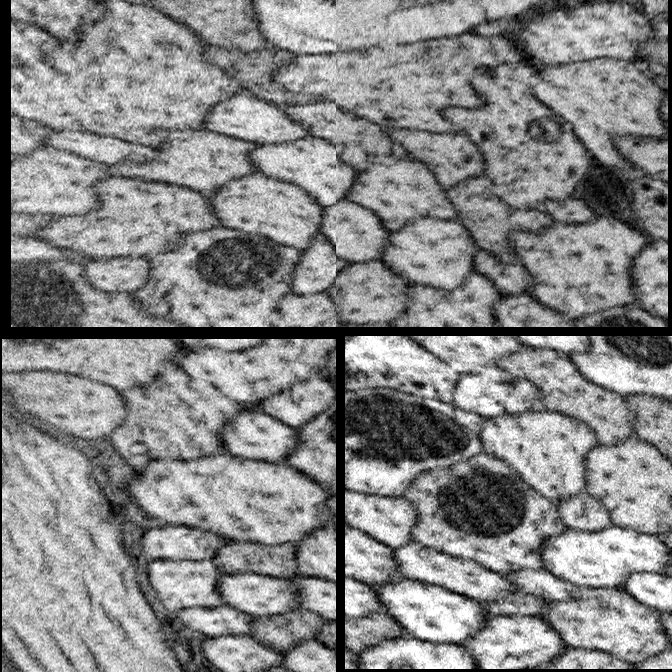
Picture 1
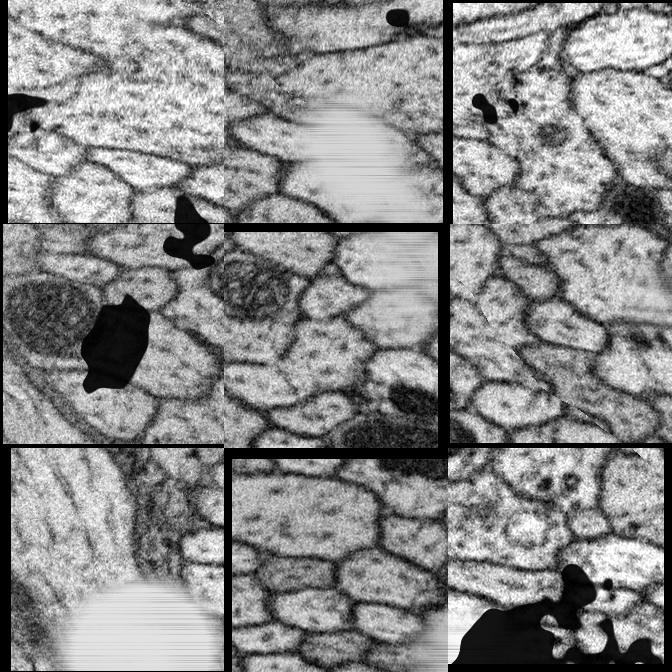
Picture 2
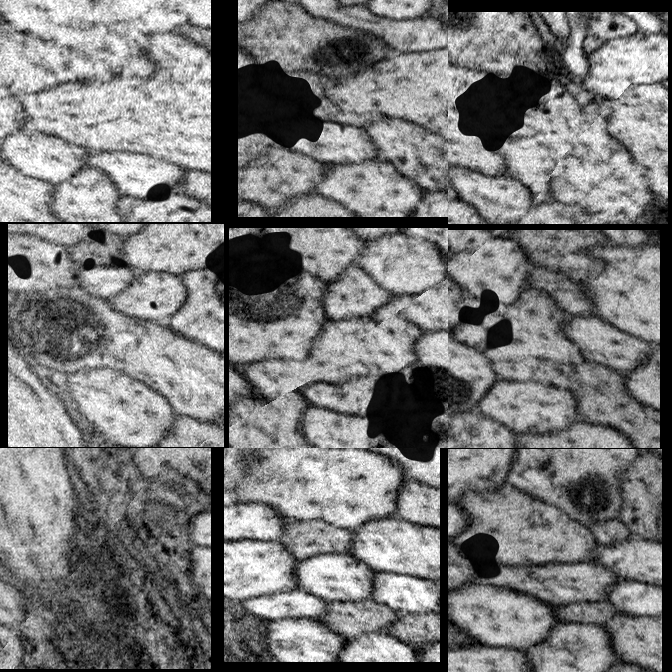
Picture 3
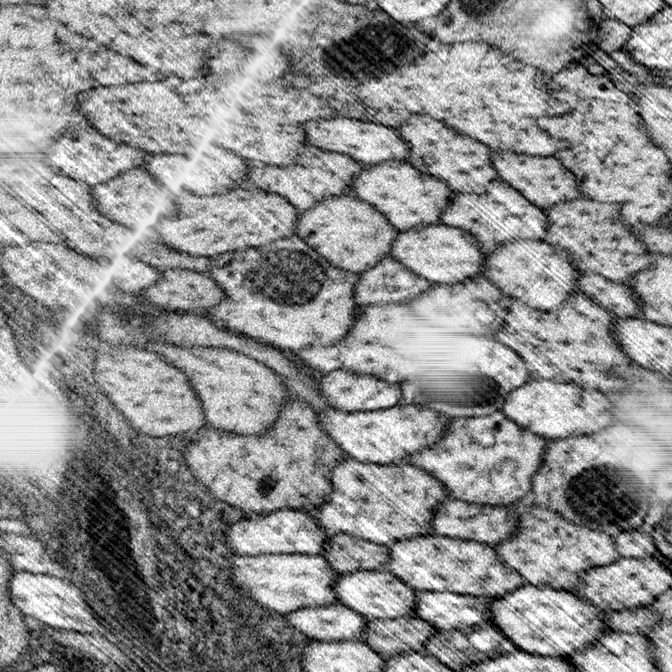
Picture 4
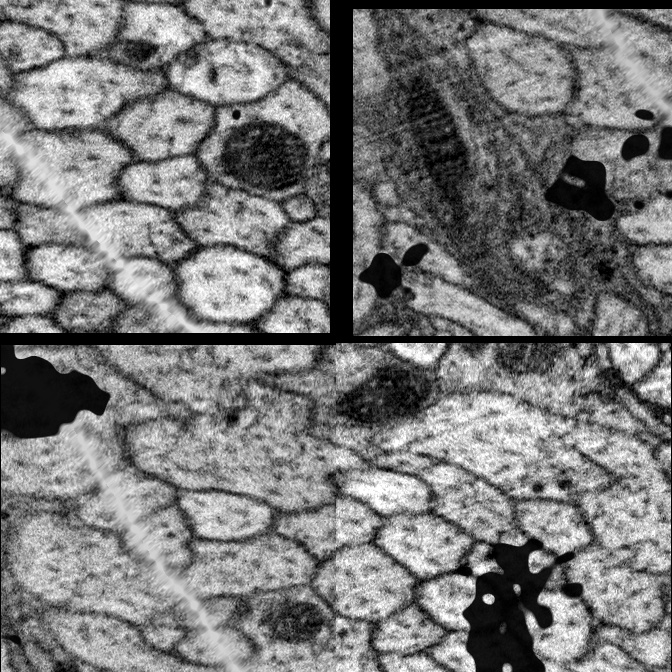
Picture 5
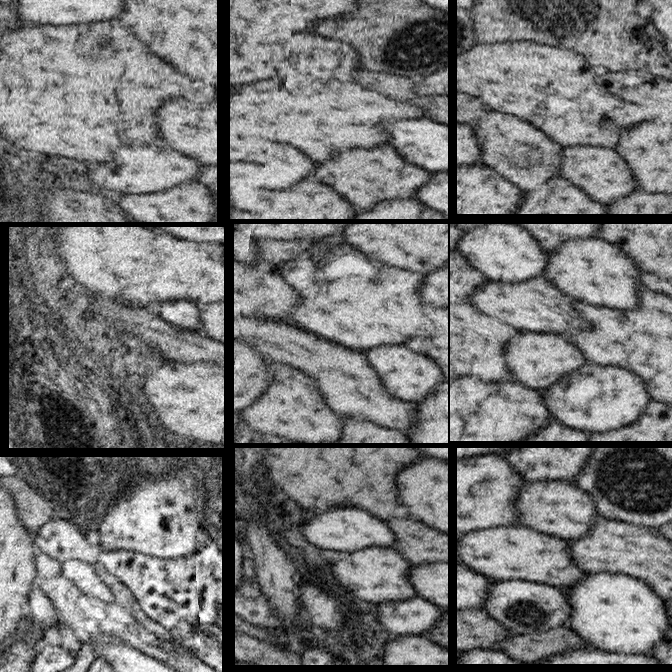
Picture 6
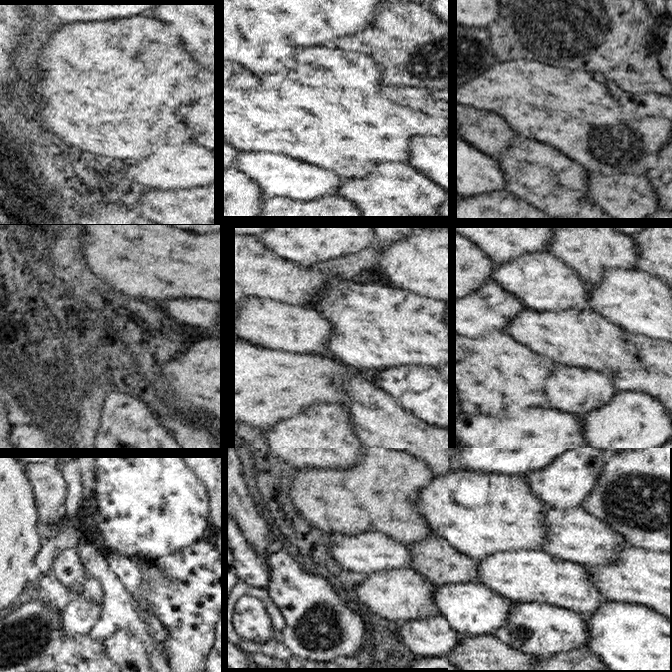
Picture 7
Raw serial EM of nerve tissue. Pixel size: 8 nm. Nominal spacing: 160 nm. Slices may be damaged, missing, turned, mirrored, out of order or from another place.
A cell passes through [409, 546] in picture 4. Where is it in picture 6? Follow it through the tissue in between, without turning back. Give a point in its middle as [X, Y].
[508, 553]

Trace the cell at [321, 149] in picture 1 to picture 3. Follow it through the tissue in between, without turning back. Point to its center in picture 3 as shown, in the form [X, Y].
[381, 195]

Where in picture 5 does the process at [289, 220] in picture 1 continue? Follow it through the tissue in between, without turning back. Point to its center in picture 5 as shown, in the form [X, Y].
[363, 582]

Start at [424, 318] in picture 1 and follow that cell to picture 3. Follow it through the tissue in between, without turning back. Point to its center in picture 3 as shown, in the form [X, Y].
[525, 342]

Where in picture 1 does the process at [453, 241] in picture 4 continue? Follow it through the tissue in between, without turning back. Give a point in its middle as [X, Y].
[343, 229]

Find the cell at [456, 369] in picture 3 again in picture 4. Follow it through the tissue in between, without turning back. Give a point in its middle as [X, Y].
[476, 375]

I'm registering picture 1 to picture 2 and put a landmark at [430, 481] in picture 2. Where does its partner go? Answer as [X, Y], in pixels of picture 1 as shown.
[425, 461]

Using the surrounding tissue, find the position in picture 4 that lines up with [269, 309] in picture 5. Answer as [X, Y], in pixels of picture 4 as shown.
[621, 648]

